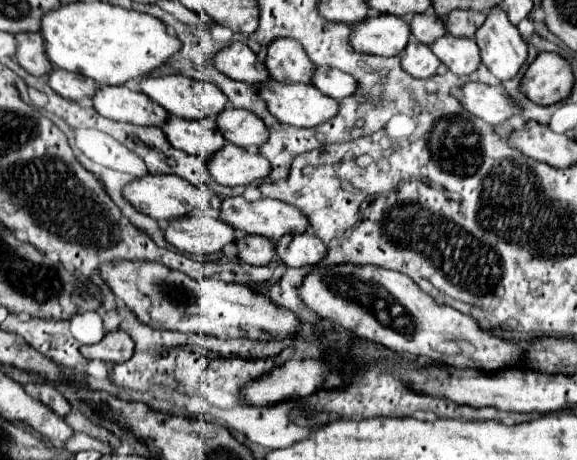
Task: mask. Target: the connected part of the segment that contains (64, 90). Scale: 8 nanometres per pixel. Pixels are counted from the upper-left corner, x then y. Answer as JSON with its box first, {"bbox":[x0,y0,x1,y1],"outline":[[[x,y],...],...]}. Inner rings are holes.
{"bbox":[49,68,99,102],"outline":[[[55,68],[49,74],[49,86],[57,94],[61,94],[63,98],[73,100],[73,102],[83,100],[83,98],[93,98],[95,92],[99,90],[99,86],[95,84],[95,80],[85,78],[81,74],[67,72],[67,70],[59,70],[59,68]]]}

